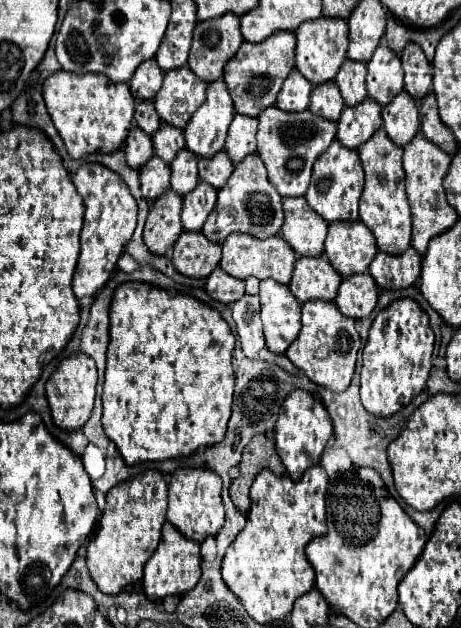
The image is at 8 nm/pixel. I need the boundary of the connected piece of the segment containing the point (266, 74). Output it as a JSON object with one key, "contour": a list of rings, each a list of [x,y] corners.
{"contour":[[[276,31],[260,43],[242,43],[240,51],[226,63],[224,81],[228,85],[230,97],[234,101],[236,113],[256,117],[262,109],[270,107],[276,101],[276,95],[294,67],[294,47],[296,35],[290,31]]]}

